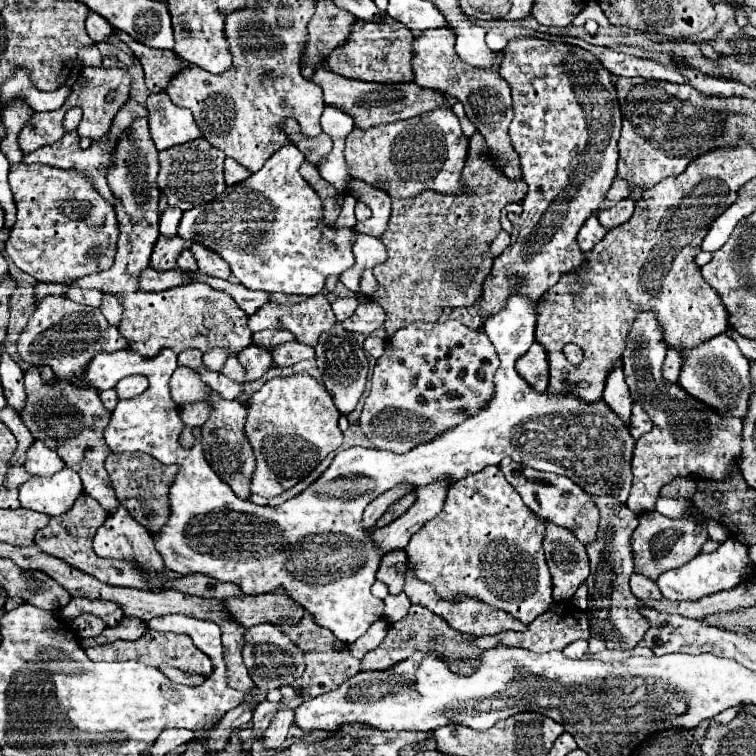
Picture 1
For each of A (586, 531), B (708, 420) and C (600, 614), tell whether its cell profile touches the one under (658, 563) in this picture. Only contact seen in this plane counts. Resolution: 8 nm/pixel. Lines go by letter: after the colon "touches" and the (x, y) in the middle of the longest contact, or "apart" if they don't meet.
A: apart
B: touches (645, 511)
C: touches (630, 545)

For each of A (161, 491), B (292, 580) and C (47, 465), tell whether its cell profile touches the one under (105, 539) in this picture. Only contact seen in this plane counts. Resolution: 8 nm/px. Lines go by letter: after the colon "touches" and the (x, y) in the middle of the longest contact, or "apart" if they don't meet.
A: touches (135, 520)
B: touches (162, 557)
C: apart

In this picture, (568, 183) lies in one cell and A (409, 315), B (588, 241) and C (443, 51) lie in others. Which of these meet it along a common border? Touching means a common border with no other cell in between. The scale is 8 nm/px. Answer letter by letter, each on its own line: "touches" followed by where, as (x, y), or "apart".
A: touches (485, 278)
B: touches (580, 229)
C: touches (513, 114)

